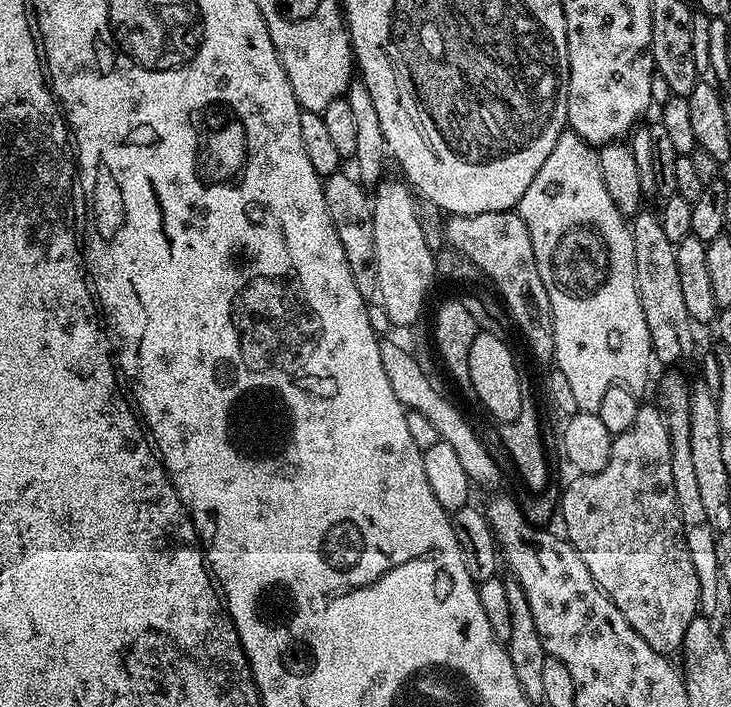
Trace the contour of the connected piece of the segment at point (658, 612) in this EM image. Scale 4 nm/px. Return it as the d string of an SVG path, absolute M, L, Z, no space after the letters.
M641 403L638 416L634 418L634 426L626 430L621 436L615 437L612 441L612 453L610 462L606 462L606 470L601 472L585 472L573 475L573 480L564 488L564 493L558 496L558 516L564 519L563 535L569 544L574 546L574 550L586 562L586 570L590 570L590 578L605 594L609 600L618 606L622 618L630 622L630 626L638 635L643 638L651 648L665 654L672 654L672 651L679 649L686 638L686 626L695 618L699 611L699 584L698 577L694 572L694 565L690 560L690 553L687 550L686 538L683 537L682 522L679 520L679 510L675 502L673 467L671 465L671 444L670 434L667 433L667 423L661 416L655 403Z

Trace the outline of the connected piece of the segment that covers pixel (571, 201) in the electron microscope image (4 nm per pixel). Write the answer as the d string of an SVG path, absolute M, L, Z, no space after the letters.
M565 130L558 138L558 142L554 142L554 150L550 150L550 158L546 158L546 162L542 162L542 170L538 170L538 174L534 174L534 182L530 182L530 186L526 186L526 194L522 194L518 211L530 230L530 242L536 253L539 254L540 276L544 280L550 298L554 318L554 346L556 347L554 364L555 367L562 370L562 374L566 374L580 411L596 413L598 402L602 402L606 390L610 390L610 386L615 384L629 388L633 394L640 394L640 391L648 384L648 371L651 370L652 364L654 365L650 330L646 330L646 314L642 314L642 302L638 302L638 286L634 282L632 229L629 221L618 210L618 206L614 206L614 198L610 198L610 190L606 190L606 182L602 182L602 170L597 149L593 145L587 144L582 138L578 138L578 134Z

